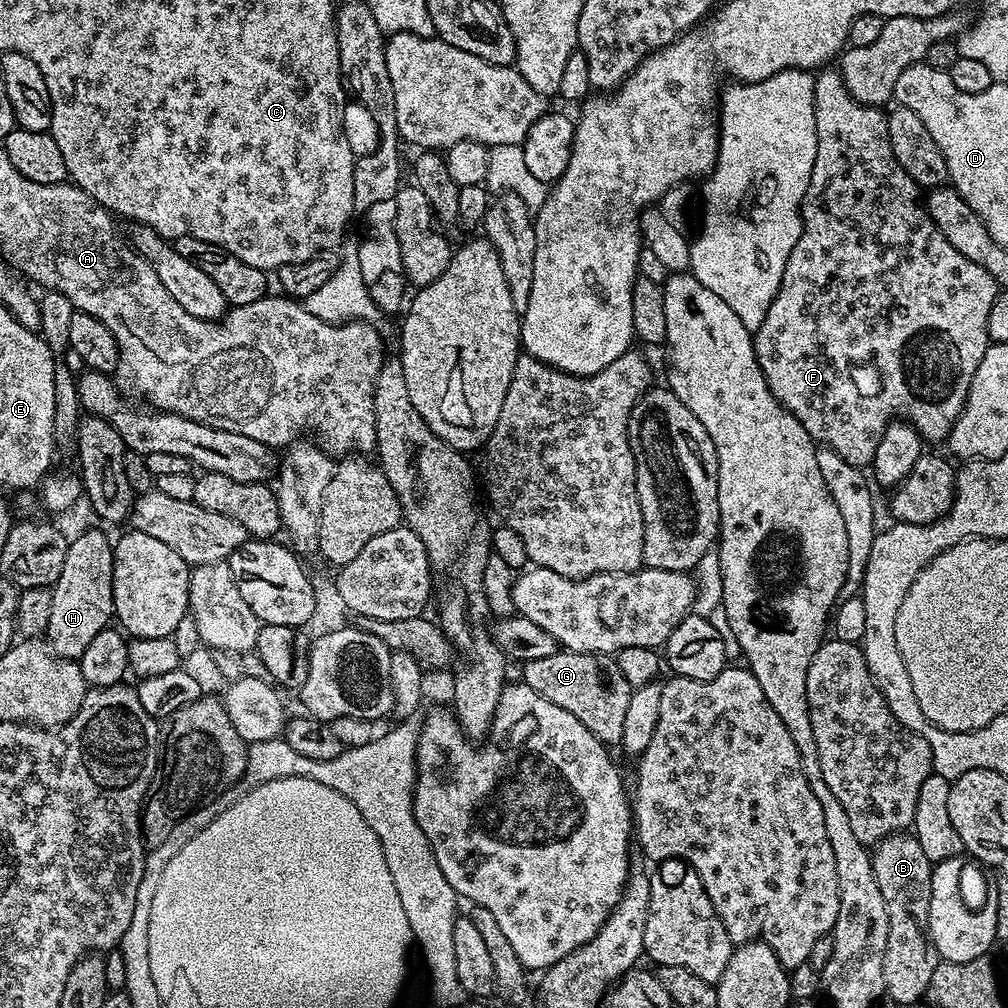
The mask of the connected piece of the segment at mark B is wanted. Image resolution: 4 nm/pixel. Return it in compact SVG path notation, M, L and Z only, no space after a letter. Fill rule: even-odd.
M897 834L888 836L875 845L871 853L874 866L874 878L878 878L878 890L882 890L882 898L886 906L888 919L888 937L884 951L884 990L887 999L896 1004L912 1004L915 1000L923 1001L928 991L930 978L934 978L934 970L942 962L936 953L936 947L928 939L928 911L930 910L930 882L932 881L933 863L918 846L915 835Z

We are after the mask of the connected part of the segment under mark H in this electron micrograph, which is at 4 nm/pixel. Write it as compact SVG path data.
M92 528L73 539L68 545L66 566L58 574L52 585L50 602L50 622L46 633L46 643L56 655L64 660L79 661L80 656L90 646L90 641L103 628L109 627L114 616L112 607L112 554L113 541L98 529Z

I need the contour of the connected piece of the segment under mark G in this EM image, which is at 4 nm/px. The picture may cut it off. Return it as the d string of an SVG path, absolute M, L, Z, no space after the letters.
M557 650L546 658L524 660L522 682L542 698L570 710L582 726L586 726L606 746L620 744L626 719L626 710L630 706L632 685L626 682L622 670L618 670L611 655L598 652L570 652Z

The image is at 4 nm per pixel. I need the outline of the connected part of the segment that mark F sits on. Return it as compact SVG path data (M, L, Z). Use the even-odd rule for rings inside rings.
M828 66L817 71L815 78L818 154L814 158L814 170L810 174L802 205L804 229L798 242L790 250L790 258L786 258L782 282L778 286L776 297L770 302L770 310L766 310L766 318L762 318L762 326L755 329L752 345L758 366L776 401L790 414L794 414L798 422L802 422L806 434L810 434L817 445L834 450L839 456L846 458L850 466L864 470L871 465L874 450L878 450L878 442L884 437L885 430L897 418L911 424L921 441L947 441L956 419L964 409L974 370L978 370L978 362L982 362L982 354L986 354L990 343L986 318L990 314L998 285L993 276L986 274L986 270L978 266L978 262L970 262L966 254L958 254L958 250L954 250L954 246L946 242L946 234L942 234L942 230L934 226L927 207L921 201L920 204L916 201L918 186L910 178L910 174L906 174L906 170L898 166L898 158L894 158L894 150L890 150L887 115L880 108L867 108L865 104L857 102L850 90L846 90L844 79L835 67Z

